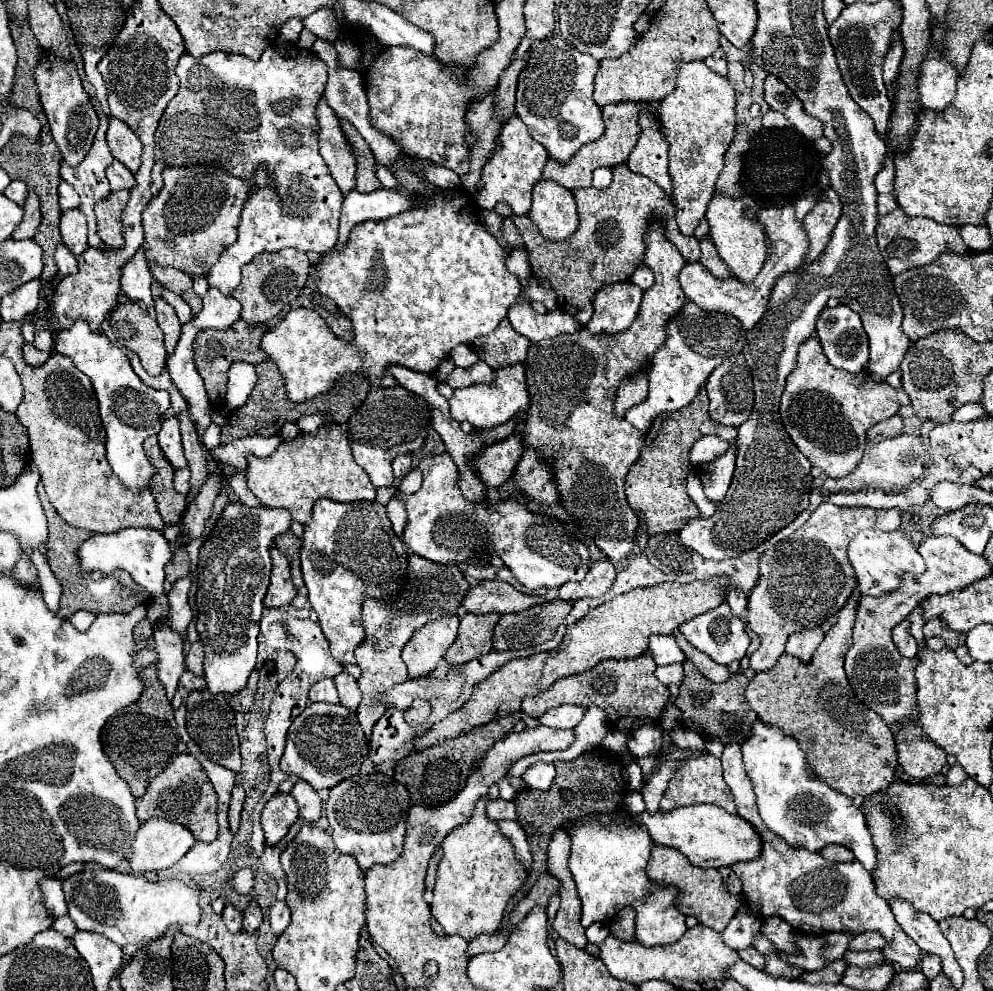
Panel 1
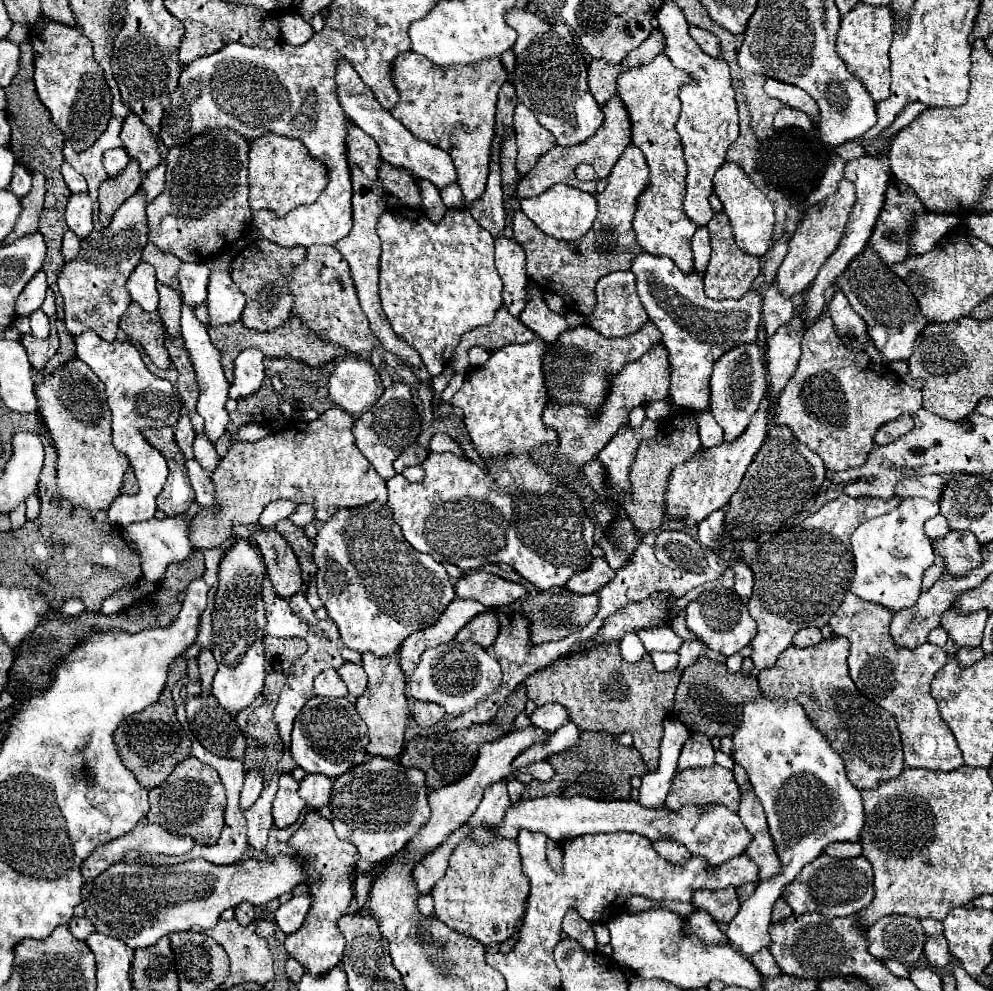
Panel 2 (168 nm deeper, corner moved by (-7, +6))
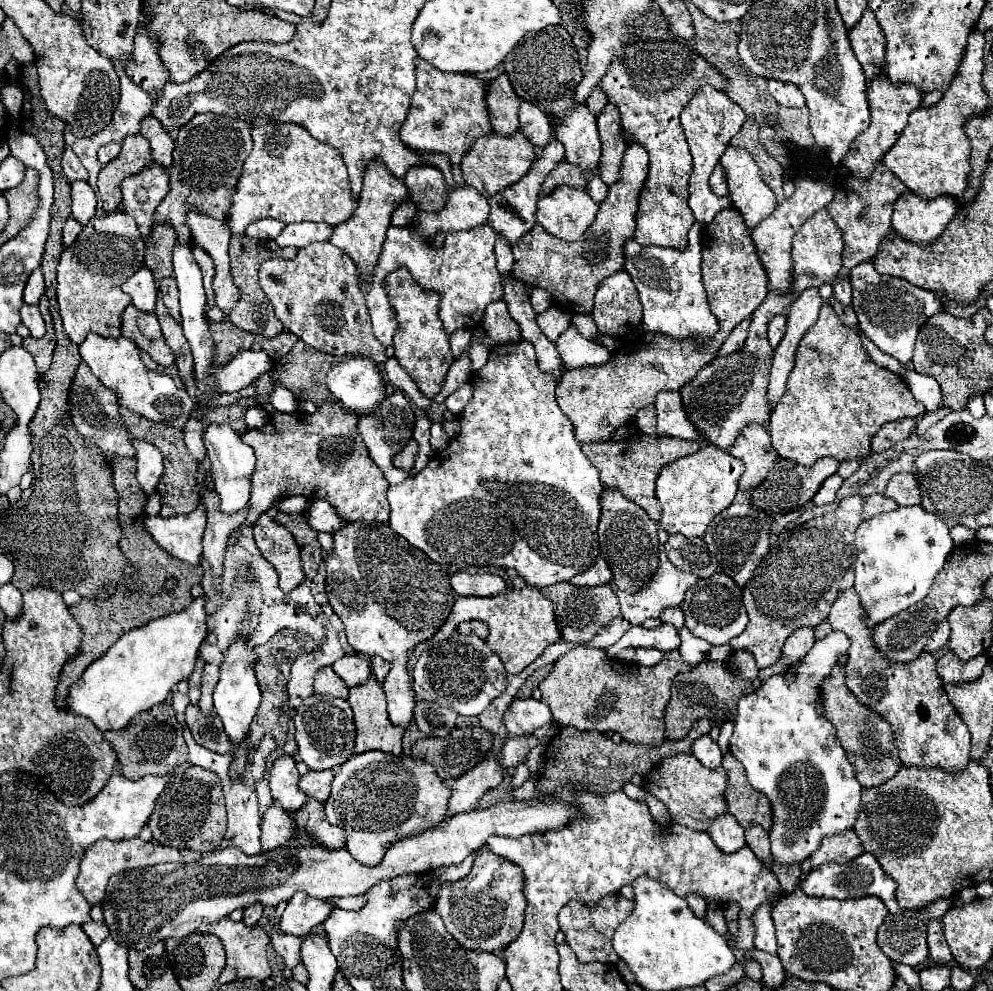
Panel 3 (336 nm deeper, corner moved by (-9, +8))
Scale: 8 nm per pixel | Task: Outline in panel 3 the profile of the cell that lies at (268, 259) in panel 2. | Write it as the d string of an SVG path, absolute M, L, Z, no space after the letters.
M232 237L230 239L230 269L234 275L234 281L240 289L240 301L228 313L228 317L236 327L262 335L262 337L274 337L284 331L284 325L278 321L278 317L274 313L274 305L270 303L270 299L266 299L266 293L260 287L258 269L266 259L274 259L274 257L294 259L296 253L298 253L296 247L278 247L276 241L272 241L272 239L252 239L252 237Z

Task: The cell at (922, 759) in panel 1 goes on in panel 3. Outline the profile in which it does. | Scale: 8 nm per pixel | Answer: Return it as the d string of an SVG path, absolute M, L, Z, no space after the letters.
M846 589L838 595L830 609L828 623L834 631L842 631L850 637L846 685L864 705L890 721L902 765L942 767L950 773L962 771L970 761L970 733L944 693L944 683L936 671L938 657L928 651L922 651L920 657L908 663L882 657L882 651L872 639L874 629L866 623L864 607L854 589Z

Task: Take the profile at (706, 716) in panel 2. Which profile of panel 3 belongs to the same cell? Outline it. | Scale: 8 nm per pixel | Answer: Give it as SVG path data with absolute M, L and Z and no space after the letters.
M704 661L696 665L694 669L674 677L672 697L666 707L666 717L664 717L666 719L666 739L684 739L688 731L692 729L692 725L702 717L716 721L718 725L722 725L724 721L732 721L736 717L738 699L746 693L752 693L754 685L750 681L740 679L726 667L728 665L720 661Z

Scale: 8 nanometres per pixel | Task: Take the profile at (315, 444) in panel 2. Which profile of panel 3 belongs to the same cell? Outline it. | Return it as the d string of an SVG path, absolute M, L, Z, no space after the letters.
M324 403L316 413L280 413L272 417L264 427L260 429L248 429L242 435L242 441L250 445L256 453L256 467L252 471L252 493L248 501L248 517L244 521L246 527L256 525L258 517L266 513L276 501L284 497L302 495L308 501L324 499L330 505L334 505L336 513L344 521L388 521L388 501L386 501L386 489L388 481L384 479L384 473L378 469L378 465L372 463L368 449L356 429L358 415L342 409L336 403Z

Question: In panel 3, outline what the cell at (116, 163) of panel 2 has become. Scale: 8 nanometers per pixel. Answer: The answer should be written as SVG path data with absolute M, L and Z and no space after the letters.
M110 143L110 145L104 145L98 149L98 159L102 165L110 163L112 159L116 159L120 155L120 145L118 143Z

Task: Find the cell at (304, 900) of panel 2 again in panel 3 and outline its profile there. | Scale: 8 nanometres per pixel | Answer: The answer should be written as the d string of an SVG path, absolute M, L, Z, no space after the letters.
M298 891L288 901L288 907L280 917L280 929L282 933L288 933L288 935L306 937L312 933L314 927L326 921L332 909L334 909L334 903L330 899L318 899Z

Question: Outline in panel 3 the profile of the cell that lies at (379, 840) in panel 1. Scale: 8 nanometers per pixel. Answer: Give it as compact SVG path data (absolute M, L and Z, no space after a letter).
M382 751L354 755L334 775L332 793L324 803L330 823L346 831L346 849L362 865L378 865L386 849L396 841L420 835L446 821L450 789L438 779L434 767L406 755L394 757Z

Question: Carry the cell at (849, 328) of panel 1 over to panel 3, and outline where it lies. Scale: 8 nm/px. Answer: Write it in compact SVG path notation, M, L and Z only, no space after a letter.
M838 279L838 281L832 283L832 287L834 287L834 297L836 297L844 307L848 307L848 305L852 303L852 287L850 287L848 279Z

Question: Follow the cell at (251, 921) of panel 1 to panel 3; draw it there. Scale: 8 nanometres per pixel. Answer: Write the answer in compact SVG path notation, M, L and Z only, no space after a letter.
M272 931L270 941L274 945L274 949L284 957L284 963L292 969L300 963L298 957L298 949L300 949L300 937L292 937L292 935L284 935L280 931Z

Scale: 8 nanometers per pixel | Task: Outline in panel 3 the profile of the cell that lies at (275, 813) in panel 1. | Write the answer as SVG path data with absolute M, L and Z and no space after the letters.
M280 757L274 761L272 773L270 773L270 791L272 799L278 801L288 813L296 813L308 797L298 789L300 775L296 771L294 757Z

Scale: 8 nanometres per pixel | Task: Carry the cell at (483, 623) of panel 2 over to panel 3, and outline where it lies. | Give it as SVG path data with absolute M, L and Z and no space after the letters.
M466 621L458 627L458 631L464 635L478 635L480 639L486 639L490 635L490 629L484 621Z

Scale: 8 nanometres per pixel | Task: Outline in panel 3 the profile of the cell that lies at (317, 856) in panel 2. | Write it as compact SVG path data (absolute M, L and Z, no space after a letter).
M308 799L308 803L304 805L304 811L308 813L306 829L310 831L310 839L316 845L322 845L326 849L342 849L346 845L344 829L328 823L322 803L318 803L314 799Z

